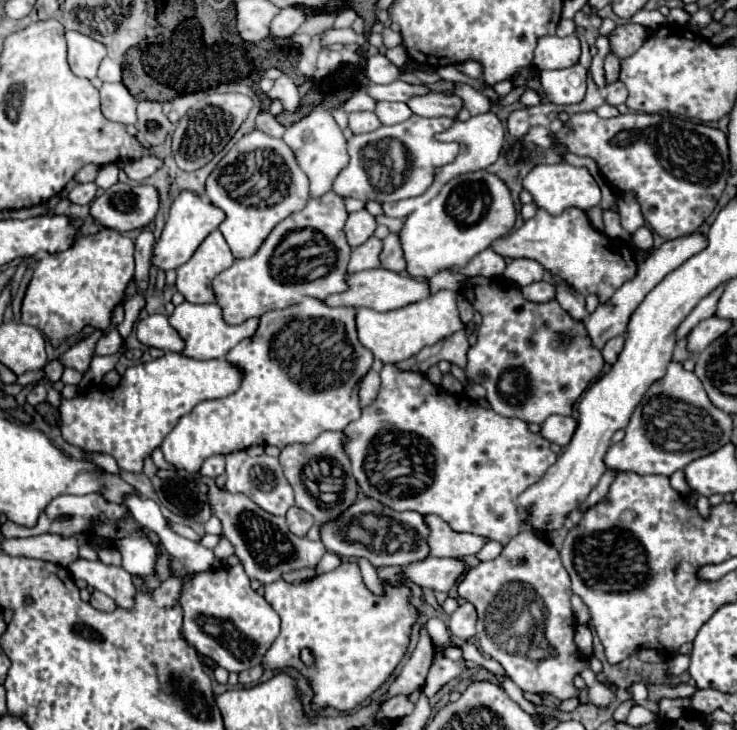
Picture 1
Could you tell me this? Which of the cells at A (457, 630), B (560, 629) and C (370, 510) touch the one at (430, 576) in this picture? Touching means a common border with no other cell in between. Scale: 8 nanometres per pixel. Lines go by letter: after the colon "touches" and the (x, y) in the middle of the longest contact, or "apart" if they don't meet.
A: apart
B: touches (461, 574)
C: touches (415, 561)

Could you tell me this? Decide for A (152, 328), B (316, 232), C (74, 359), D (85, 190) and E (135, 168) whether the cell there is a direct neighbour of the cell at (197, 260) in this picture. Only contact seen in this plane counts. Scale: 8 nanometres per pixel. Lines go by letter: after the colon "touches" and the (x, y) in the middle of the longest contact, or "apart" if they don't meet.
A: apart
B: touches (217, 275)
C: apart
D: apart
E: apart

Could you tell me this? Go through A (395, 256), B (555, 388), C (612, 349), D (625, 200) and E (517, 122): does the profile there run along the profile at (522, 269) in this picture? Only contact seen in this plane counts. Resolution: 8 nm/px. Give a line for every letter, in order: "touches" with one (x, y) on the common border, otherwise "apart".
A: apart
B: touches (511, 281)
C: apart
D: apart
E: apart

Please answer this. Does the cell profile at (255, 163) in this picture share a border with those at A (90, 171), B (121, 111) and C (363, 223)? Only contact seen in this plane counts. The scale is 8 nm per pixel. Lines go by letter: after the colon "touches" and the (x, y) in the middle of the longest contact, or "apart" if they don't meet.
A: apart
B: apart
C: apart

